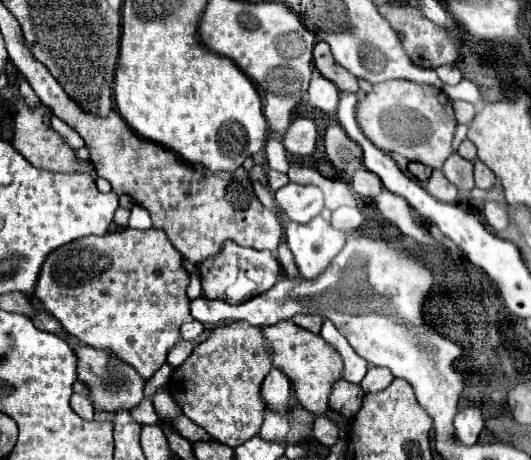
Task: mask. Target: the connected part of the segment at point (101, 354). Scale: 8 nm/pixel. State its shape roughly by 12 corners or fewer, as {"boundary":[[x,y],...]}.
{"boundary":[[74,348],[96,410],[134,408],[144,378],[112,354]]}

